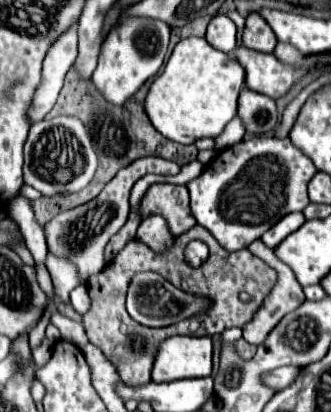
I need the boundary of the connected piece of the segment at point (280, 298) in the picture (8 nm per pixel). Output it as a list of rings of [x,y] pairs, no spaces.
[[[255,240],[253,244],[249,244],[249,252],[253,254],[253,256],[257,256],[257,258],[261,258],[265,264],[269,264],[275,272],[277,272],[277,284],[273,286],[273,290],[267,294],[267,298],[263,300],[263,304],[259,306],[259,310],[253,314],[253,318],[245,324],[245,328],[243,328],[243,338],[249,342],[249,344],[261,344],[261,340],[265,340],[265,336],[273,330],[273,326],[277,326],[277,322],[285,316],[285,314],[289,314],[289,312],[293,312],[295,308],[299,308],[301,304],[303,304],[303,300],[305,300],[305,294],[303,294],[303,288],[301,288],[301,284],[297,284],[297,278],[293,276],[293,270],[287,266],[287,264],[281,264],[281,260],[277,260],[277,256],[273,256],[273,250],[271,248],[267,248],[261,240]]]

